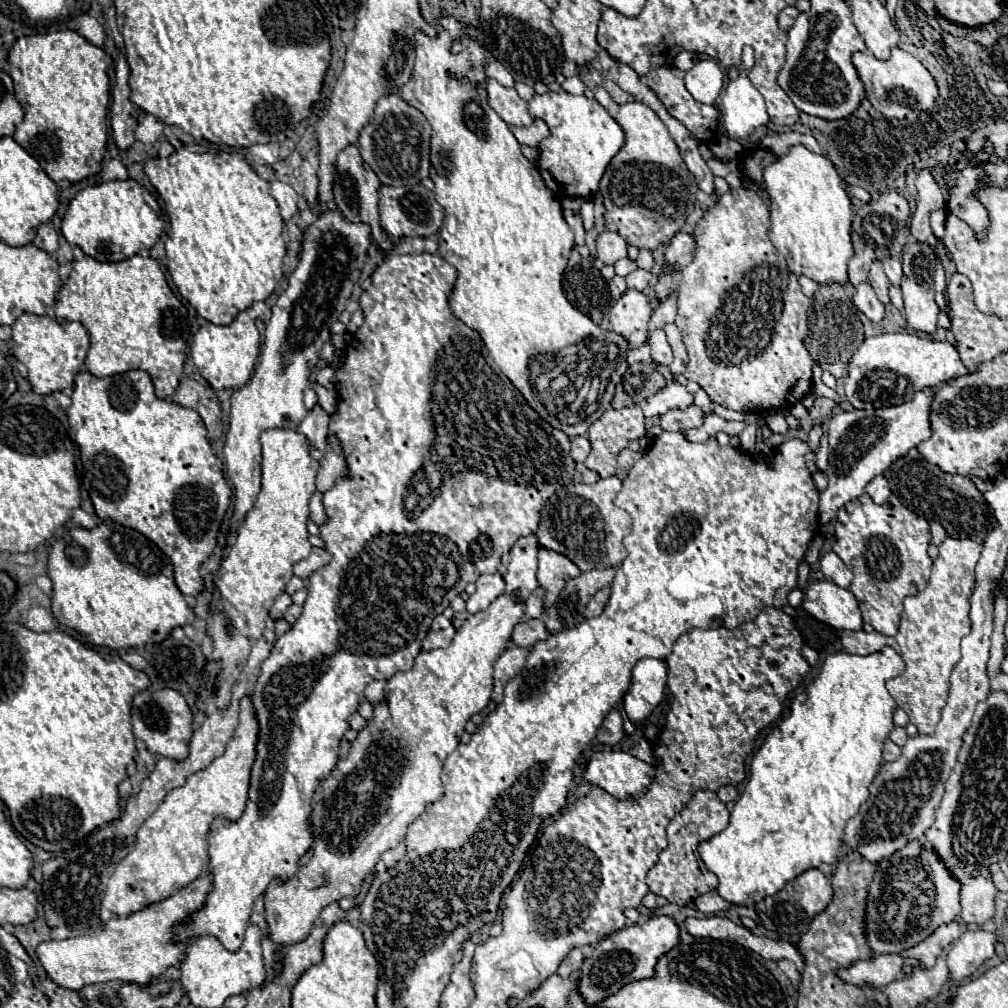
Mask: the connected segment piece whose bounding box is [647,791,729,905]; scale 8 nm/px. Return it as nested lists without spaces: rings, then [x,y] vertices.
[[[697,791],[693,799],[685,805],[681,813],[677,813],[667,827],[667,849],[661,851],[659,863],[647,873],[647,885],[655,895],[665,897],[671,903],[685,905],[697,899],[703,893],[717,889],[717,877],[705,869],[701,859],[697,859],[697,845],[701,841],[709,841],[713,835],[721,833],[729,823],[729,811],[725,803],[713,791]]]

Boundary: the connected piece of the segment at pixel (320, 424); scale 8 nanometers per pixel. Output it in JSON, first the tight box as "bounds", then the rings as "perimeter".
{"bounds":[297,405,329,461],"perimeter":[[[315,405],[307,417],[301,421],[297,427],[297,433],[305,435],[309,445],[311,445],[311,457],[321,461],[325,455],[325,445],[327,445],[327,425],[329,425],[329,415]]]}

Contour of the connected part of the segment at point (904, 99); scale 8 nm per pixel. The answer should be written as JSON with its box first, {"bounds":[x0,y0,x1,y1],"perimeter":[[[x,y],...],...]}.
{"bounds":[851,47,937,119],"perimeter":[[[895,47],[891,49],[891,57],[885,61],[873,57],[873,53],[869,51],[855,51],[851,61],[859,73],[869,103],[879,113],[885,113],[885,117],[903,119],[909,111],[927,111],[933,107],[937,99],[937,85],[931,73],[907,51]]]}

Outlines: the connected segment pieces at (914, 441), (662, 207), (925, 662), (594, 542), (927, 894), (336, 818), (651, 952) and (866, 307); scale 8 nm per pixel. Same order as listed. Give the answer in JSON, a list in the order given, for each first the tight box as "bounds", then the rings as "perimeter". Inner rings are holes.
[{"bounds":[819,389,933,527],"perimeter":[[[921,389],[921,393],[901,405],[833,415],[829,423],[829,487],[821,491],[819,503],[819,523],[823,527],[837,517],[837,511],[845,503],[857,499],[873,477],[881,475],[897,457],[907,455],[909,449],[931,437],[929,413],[933,397],[933,389]]]},{"bounds":[601,101,699,251],"perimeter":[[[639,101],[625,103],[615,121],[625,133],[625,145],[611,159],[601,179],[601,195],[607,209],[605,221],[607,227],[617,231],[627,243],[653,251],[683,227],[699,187],[685,167],[667,127],[647,105]]]},{"bounds":[843,537,981,735],"perimeter":[[[947,537],[939,545],[939,557],[933,563],[933,573],[929,585],[915,597],[905,599],[905,609],[901,613],[901,633],[895,637],[885,637],[877,631],[843,631],[843,649],[853,655],[869,655],[883,645],[891,645],[905,659],[905,673],[887,683],[889,693],[897,705],[909,715],[911,723],[919,733],[931,735],[937,721],[941,719],[941,709],[947,701],[949,675],[955,663],[961,659],[959,641],[969,633],[969,597],[975,583],[975,563],[981,555],[981,545],[971,539]]]},{"bounds":[537,477,631,571],"perimeter":[[[617,477],[599,479],[593,485],[587,483],[569,483],[565,489],[555,493],[541,511],[541,523],[537,529],[539,547],[557,551],[569,557],[581,571],[589,571],[595,567],[607,569],[619,565],[627,551],[623,547],[623,537],[629,533],[631,517],[613,505],[615,495],[621,489],[621,481]]]},{"bounds":[865,849,961,953],"perimeter":[[[933,849],[915,851],[915,865],[921,869],[905,871],[895,869],[891,863],[879,863],[879,869],[869,885],[865,907],[865,939],[873,953],[903,953],[913,945],[927,939],[939,925],[959,917],[959,891],[961,883],[947,865],[933,853]]]},{"bounds":[265,595,523,947],"perimeter":[[[499,595],[485,611],[471,615],[463,627],[457,629],[449,647],[421,651],[415,657],[411,671],[395,673],[389,679],[385,699],[373,707],[373,719],[359,731],[357,739],[351,743],[349,755],[343,761],[337,761],[327,779],[329,787],[319,787],[313,795],[313,811],[309,815],[313,835],[311,861],[299,867],[295,879],[285,883],[273,881],[265,891],[269,935],[279,947],[305,939],[313,921],[329,903],[339,901],[341,897],[357,897],[363,879],[373,871],[381,853],[397,847],[405,839],[407,827],[427,809],[427,805],[443,797],[443,783],[439,779],[443,761],[457,749],[471,715],[489,705],[493,691],[493,663],[509,647],[511,631],[521,621],[521,615],[523,603],[515,603],[509,595]]]},{"bounds":[579,915,679,1005],"perimeter":[[[669,915],[649,917],[643,923],[623,927],[615,935],[601,939],[595,945],[591,957],[585,959],[585,963],[581,967],[579,993],[583,995],[585,1003],[591,1005],[591,1003],[599,1003],[605,997],[617,993],[623,985],[627,985],[635,979],[653,977],[657,959],[661,955],[669,953],[675,945],[679,945],[679,925]]]},{"bounds":[853,283,885,323],"perimeter":[[[869,283],[857,285],[857,293],[853,297],[853,305],[861,313],[865,313],[873,323],[883,321],[883,315],[885,315],[883,313],[883,303],[877,299],[877,295],[875,295],[875,291],[873,291],[873,287]]]}]

